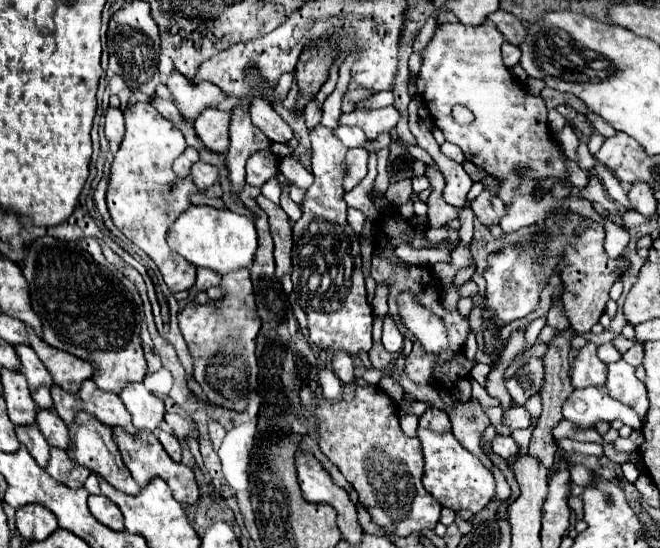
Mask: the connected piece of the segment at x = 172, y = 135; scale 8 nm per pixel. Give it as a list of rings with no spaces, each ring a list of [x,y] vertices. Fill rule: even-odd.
[[[136,103],[124,111],[126,133],[112,161],[106,205],[114,225],[138,245],[160,269],[170,291],[186,291],[196,283],[196,267],[178,253],[172,253],[166,243],[166,231],[174,219],[190,207],[188,195],[198,191],[190,177],[178,179],[172,163],[186,149],[184,135],[164,119],[152,103]]]

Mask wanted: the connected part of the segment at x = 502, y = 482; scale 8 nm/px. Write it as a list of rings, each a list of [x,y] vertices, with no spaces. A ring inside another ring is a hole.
[[[494,467],[494,477],[496,477],[496,483],[498,483],[498,489],[496,489],[496,495],[492,497],[492,501],[504,501],[508,495],[510,495],[510,487],[508,487],[508,483],[506,483],[506,479],[504,479],[504,475]]]

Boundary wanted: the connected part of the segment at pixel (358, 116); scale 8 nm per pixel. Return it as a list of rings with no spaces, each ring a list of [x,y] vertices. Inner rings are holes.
[[[390,105],[384,109],[356,109],[338,117],[340,125],[356,125],[372,141],[380,133],[390,133],[400,119],[400,113]]]

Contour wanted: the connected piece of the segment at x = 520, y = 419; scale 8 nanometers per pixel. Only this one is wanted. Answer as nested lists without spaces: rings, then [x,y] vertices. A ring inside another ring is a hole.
[[[513,406],[504,412],[502,424],[511,430],[527,428],[530,424],[530,414],[524,407]]]

